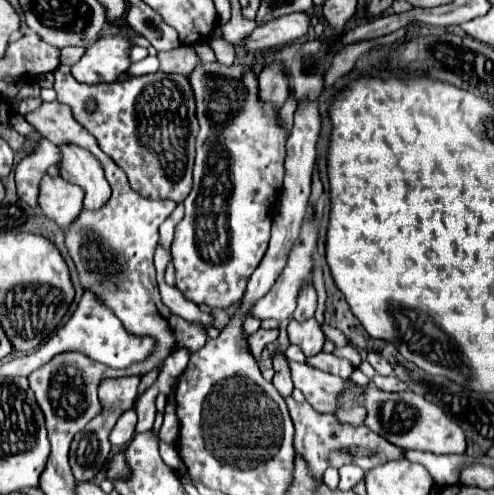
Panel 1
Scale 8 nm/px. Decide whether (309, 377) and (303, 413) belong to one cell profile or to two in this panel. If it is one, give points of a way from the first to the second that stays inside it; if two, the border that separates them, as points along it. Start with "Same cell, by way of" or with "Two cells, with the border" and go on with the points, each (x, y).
Two cells, with the border (305, 401), (309, 402), (309, 404), (311, 404), (311, 406), (321, 414), (334, 413)

